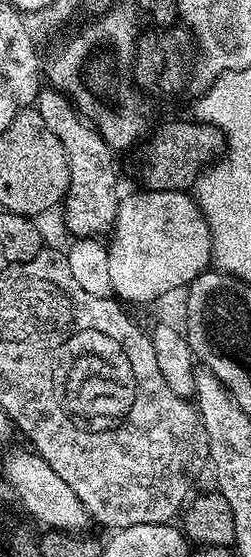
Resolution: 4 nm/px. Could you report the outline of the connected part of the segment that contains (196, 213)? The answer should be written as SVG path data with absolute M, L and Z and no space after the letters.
M142 191L132 197L124 196L115 216L111 246L107 249L107 273L111 276L110 292L120 302L155 301L174 289L186 290L192 281L208 272L212 264L211 232L205 215L199 210L199 202L187 191Z

